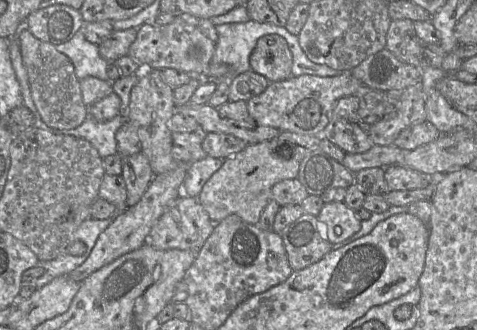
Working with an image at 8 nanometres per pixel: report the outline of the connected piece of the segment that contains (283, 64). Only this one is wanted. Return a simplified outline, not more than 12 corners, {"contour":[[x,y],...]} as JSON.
{"contour":[[278,34],[260,37],[251,69],[269,82],[292,76],[293,56]]}

